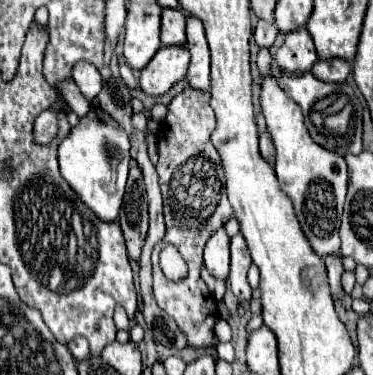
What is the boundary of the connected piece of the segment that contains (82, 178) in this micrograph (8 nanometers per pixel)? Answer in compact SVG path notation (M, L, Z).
M92 108L86 118L82 118L80 126L72 128L72 132L62 140L58 148L58 162L62 178L72 186L78 198L102 220L116 222L126 178L128 178L128 160L130 160L130 140L126 132L116 126L116 120L102 112L100 108Z

